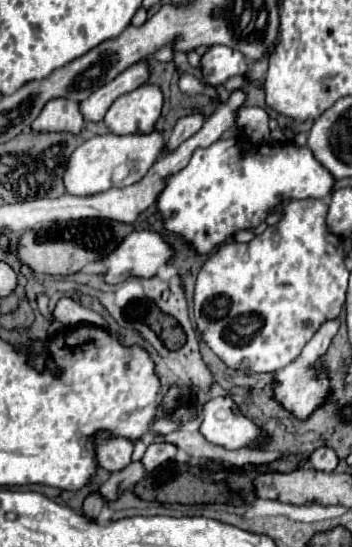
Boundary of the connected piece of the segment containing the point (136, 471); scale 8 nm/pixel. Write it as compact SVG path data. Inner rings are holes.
M132 461L124 469L112 473L110 479L100 487L100 493L106 499L116 499L124 489L136 485L144 475L146 475L146 467L142 465L142 461Z

